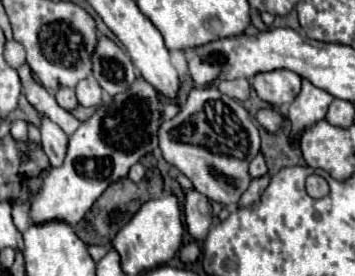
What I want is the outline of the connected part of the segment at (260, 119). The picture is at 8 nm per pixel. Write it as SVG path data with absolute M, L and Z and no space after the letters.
M262 109L262 111L258 111L256 123L274 133L274 131L278 131L278 127L282 125L282 115L276 113L276 111L272 111L272 109Z

